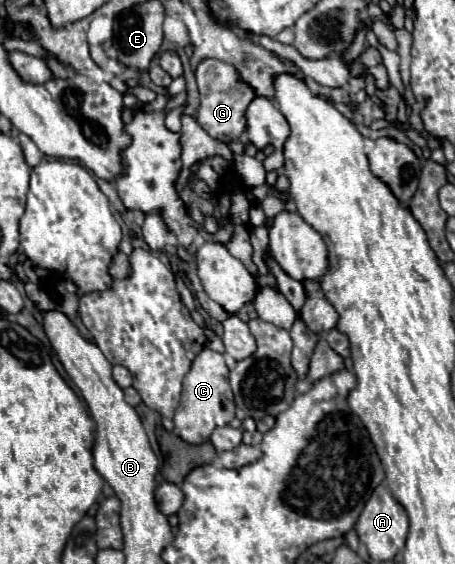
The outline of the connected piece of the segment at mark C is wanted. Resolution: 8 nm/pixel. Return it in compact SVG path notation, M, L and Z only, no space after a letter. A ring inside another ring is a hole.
M203 348L199 358L191 364L191 370L187 372L187 378L183 380L183 394L181 404L173 416L177 434L189 442L189 444L203 444L209 440L211 432L217 426L225 426L235 418L235 404L233 404L233 392L227 378L229 370L225 366L223 354L213 352L209 348Z

